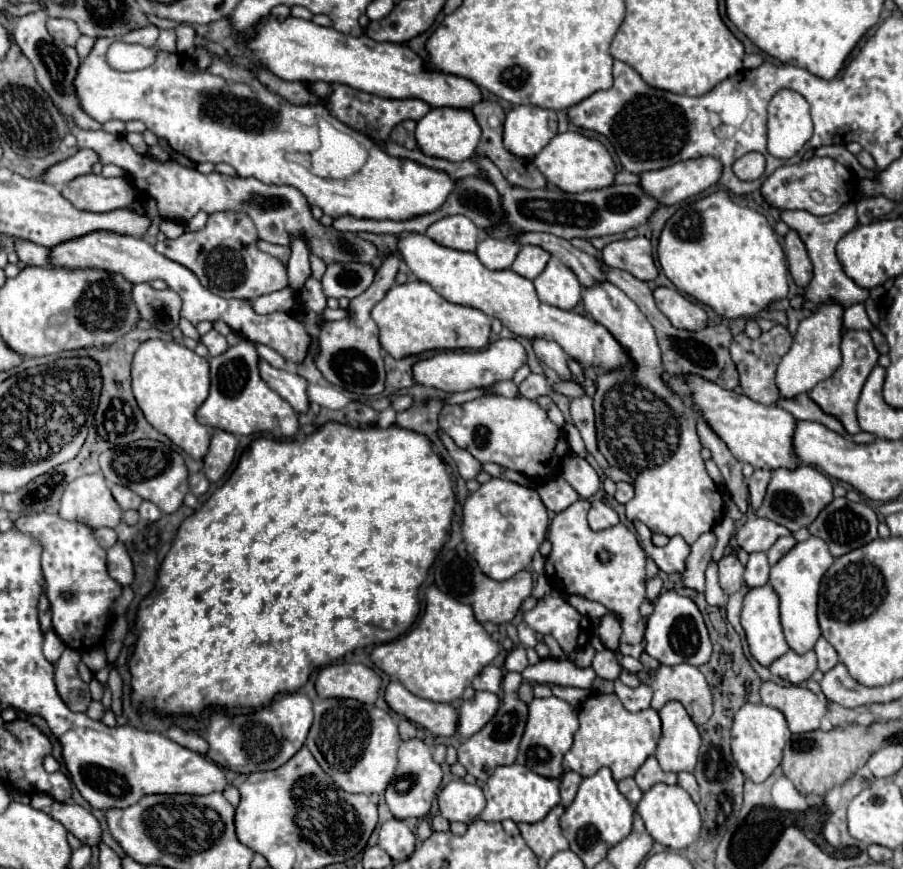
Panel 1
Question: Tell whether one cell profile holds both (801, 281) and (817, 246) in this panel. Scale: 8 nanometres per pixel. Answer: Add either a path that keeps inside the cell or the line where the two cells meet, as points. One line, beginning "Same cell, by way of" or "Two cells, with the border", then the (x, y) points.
Two cells, with the border (789, 229), (798, 232), (808, 250), (810, 261), (812, 261), (812, 280), (804, 288)

